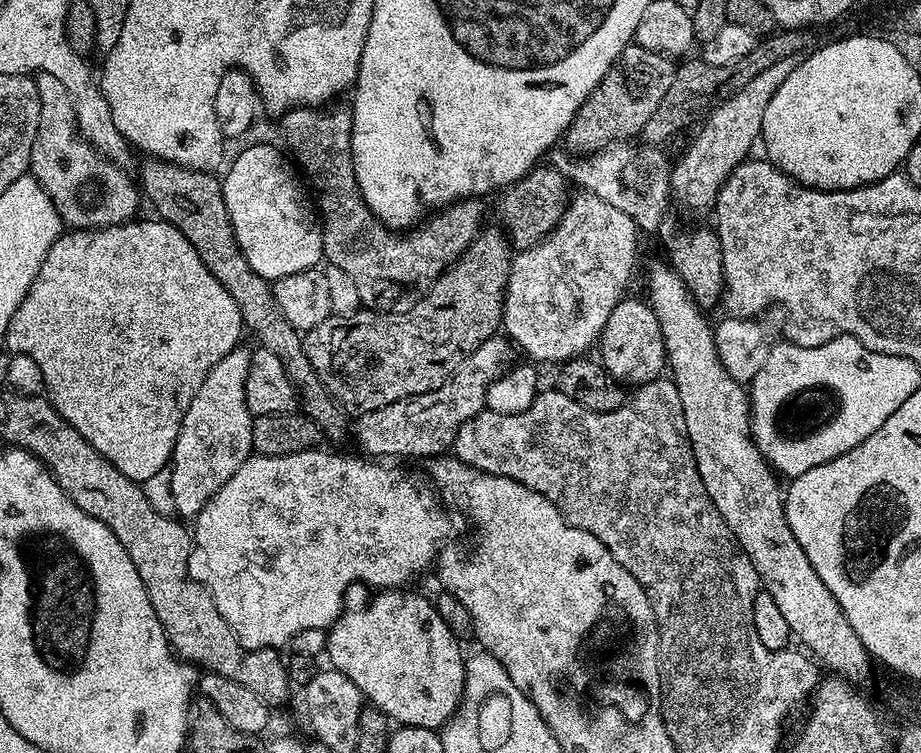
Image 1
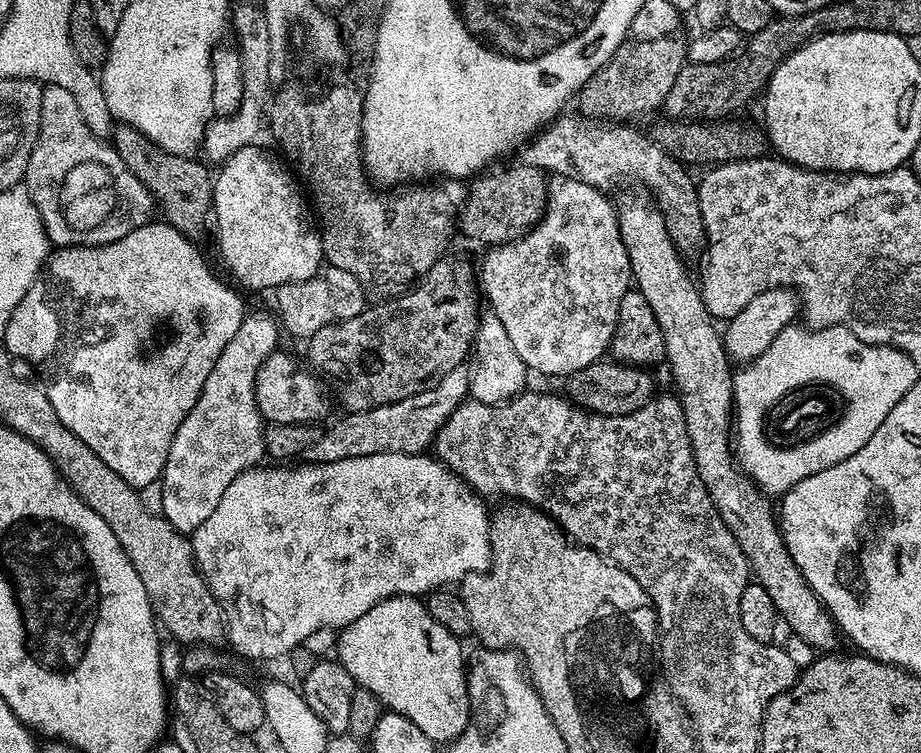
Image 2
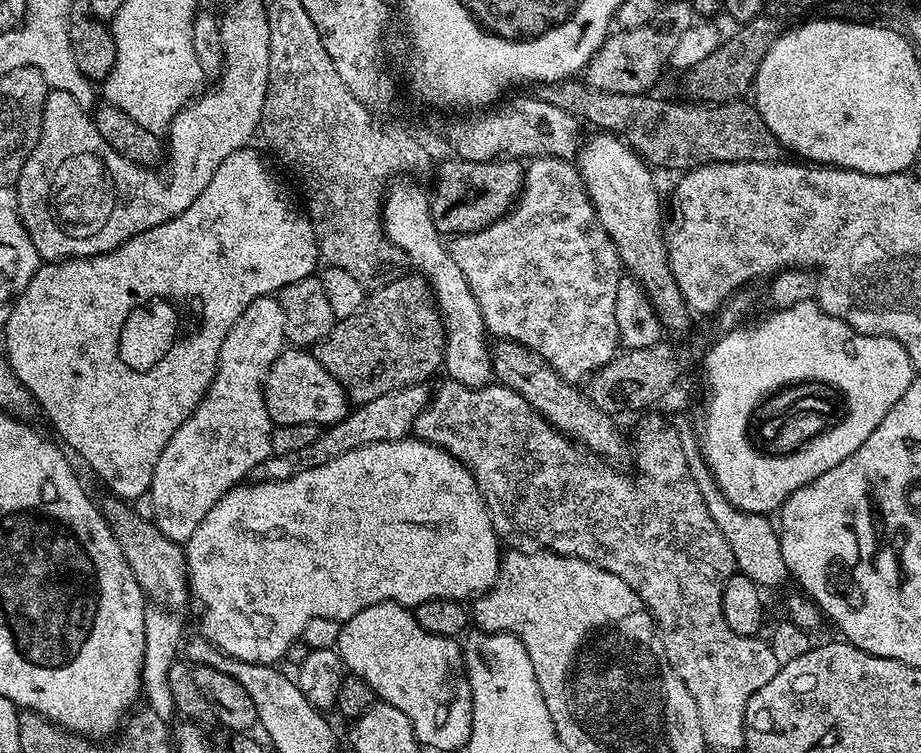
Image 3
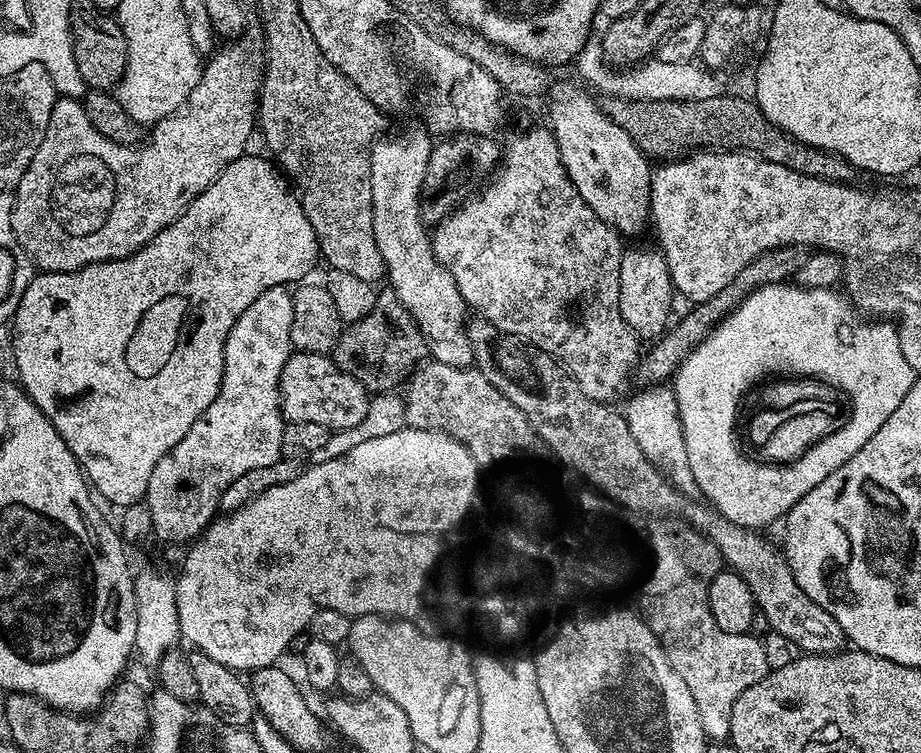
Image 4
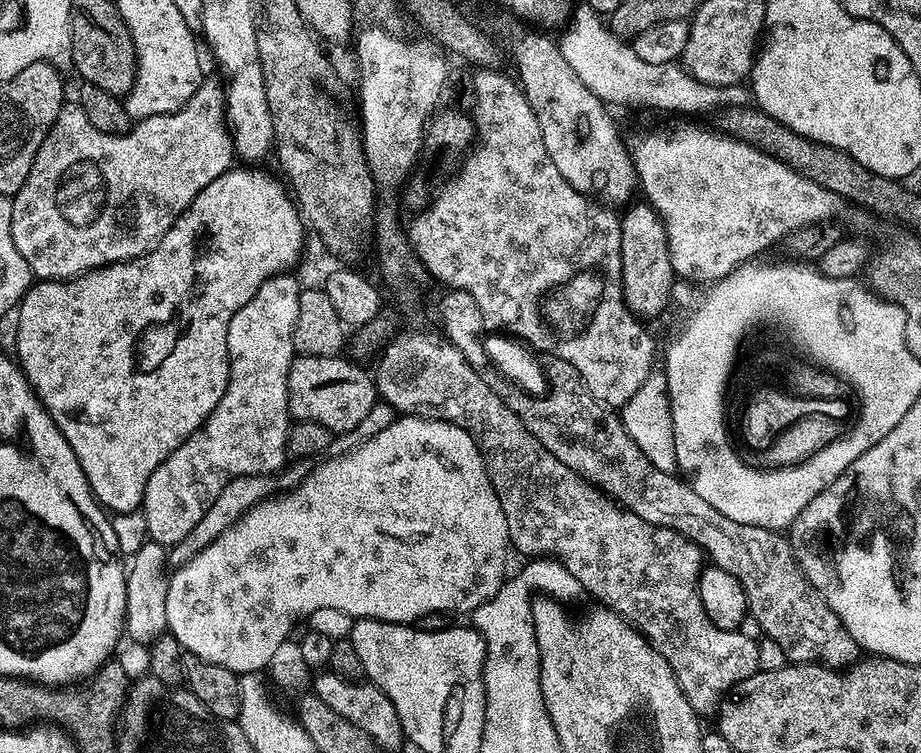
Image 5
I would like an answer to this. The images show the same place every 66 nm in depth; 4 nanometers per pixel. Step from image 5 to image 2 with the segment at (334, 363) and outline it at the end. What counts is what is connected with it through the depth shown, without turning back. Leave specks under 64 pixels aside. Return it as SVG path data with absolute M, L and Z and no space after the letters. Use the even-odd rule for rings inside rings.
M283 350L270 353L262 362L262 366L258 370L254 394L260 415L268 424L278 422L310 424L320 422L320 419L327 414L329 393L326 391L321 377L315 371L305 367L303 363L301 364L290 353L283 352Z

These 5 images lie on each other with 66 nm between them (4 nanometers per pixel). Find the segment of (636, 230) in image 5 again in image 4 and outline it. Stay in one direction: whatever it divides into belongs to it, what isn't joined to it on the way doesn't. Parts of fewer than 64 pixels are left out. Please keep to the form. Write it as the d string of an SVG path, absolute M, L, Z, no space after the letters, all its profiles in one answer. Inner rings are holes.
M625 247L620 257L618 306L622 310L622 318L636 331L641 341L655 341L668 331L673 319L672 296L674 297L672 278L668 273L666 258L659 247Z

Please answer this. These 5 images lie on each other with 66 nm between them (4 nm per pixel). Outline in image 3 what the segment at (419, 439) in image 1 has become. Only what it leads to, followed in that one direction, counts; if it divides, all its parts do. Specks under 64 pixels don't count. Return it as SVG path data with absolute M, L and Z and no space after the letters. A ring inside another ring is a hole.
M416 384L401 391L391 391L382 394L370 402L357 405L348 415L337 424L329 425L314 442L304 449L294 450L294 454L275 454L266 457L250 473L253 481L257 480L285 480L294 478L294 474L302 474L302 470L310 470L314 466L325 465L327 461L348 453L358 446L373 444L376 441L398 441L405 439L411 432L418 414L427 407L431 400L432 390L429 385Z

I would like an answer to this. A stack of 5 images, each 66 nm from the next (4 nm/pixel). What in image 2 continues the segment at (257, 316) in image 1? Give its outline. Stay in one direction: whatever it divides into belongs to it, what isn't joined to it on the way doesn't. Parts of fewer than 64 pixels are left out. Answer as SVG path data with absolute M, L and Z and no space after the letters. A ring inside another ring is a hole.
M117 123L110 133L110 143L116 149L118 158L126 162L126 170L134 174L148 188L153 201L164 211L163 219L173 228L183 232L185 236L195 237L195 232L204 228L204 223L209 223L212 211L212 185L213 177L194 158L170 154L162 150L142 130L134 130L134 126Z

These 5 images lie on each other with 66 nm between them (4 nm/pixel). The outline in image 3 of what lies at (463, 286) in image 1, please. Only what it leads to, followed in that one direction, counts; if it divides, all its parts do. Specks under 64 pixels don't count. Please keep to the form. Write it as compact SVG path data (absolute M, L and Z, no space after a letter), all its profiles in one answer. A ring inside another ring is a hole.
M405 274L400 279L375 289L370 298L365 299L364 307L353 316L337 320L328 337L315 345L314 355L319 364L334 374L337 382L344 387L349 401L357 406L379 398L382 394L431 381L431 376L436 371L441 371L444 363L445 335L444 322L424 277Z

